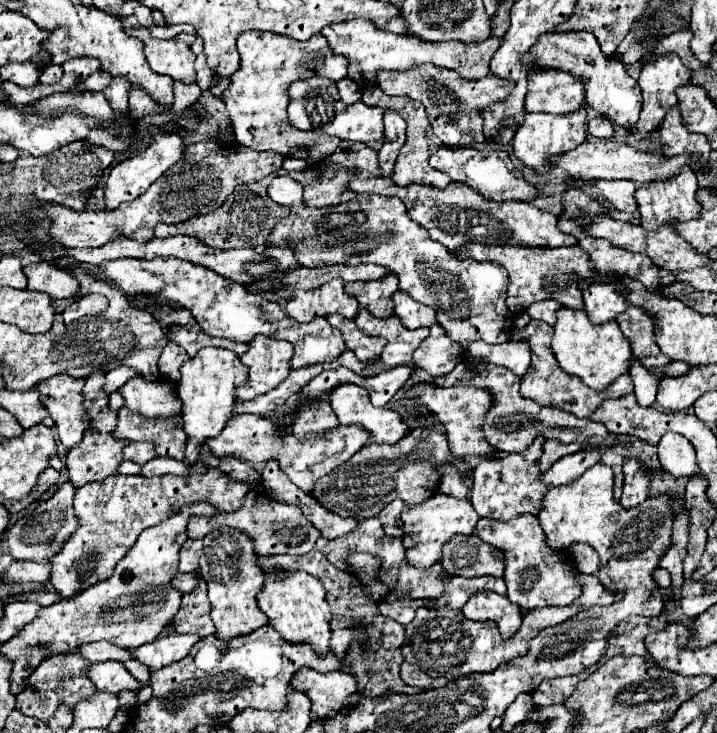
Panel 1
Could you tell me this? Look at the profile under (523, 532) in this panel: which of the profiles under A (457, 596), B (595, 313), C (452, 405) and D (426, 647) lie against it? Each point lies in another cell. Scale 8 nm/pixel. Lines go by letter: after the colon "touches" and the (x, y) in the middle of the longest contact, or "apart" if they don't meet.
A: touches (505, 585)
B: apart
C: apart
D: touches (560, 605)

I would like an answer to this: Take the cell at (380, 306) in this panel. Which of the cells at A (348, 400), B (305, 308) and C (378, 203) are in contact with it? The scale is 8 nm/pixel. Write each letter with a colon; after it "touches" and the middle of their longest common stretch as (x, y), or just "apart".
A: apart
B: touches (351, 295)
C: touches (397, 278)

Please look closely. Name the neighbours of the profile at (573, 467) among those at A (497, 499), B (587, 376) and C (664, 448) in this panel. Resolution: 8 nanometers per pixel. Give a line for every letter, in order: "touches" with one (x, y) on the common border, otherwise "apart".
A: touches (542, 481)
B: apart
C: apart

